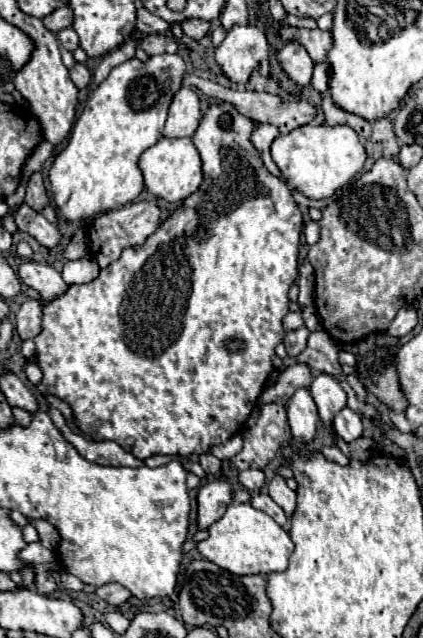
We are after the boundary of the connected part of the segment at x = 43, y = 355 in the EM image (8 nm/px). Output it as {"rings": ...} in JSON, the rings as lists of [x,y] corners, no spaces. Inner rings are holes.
{"rings":[[[227,102],[209,106],[191,138],[195,148],[201,154],[203,176],[205,176],[203,186],[193,196],[189,196],[183,202],[183,206],[177,208],[159,226],[159,230],[145,240],[145,244],[123,250],[121,258],[111,262],[107,268],[103,268],[93,282],[81,284],[81,286],[77,284],[69,286],[69,290],[63,296],[55,298],[43,308],[43,332],[35,336],[35,346],[37,346],[35,362],[43,372],[43,384],[49,388],[53,396],[61,398],[71,406],[75,424],[83,434],[89,434],[93,440],[117,442],[123,450],[127,450],[129,454],[135,454],[135,458],[139,460],[145,460],[155,454],[189,458],[191,454],[203,454],[211,446],[227,442],[245,426],[245,420],[255,408],[255,400],[261,394],[263,384],[273,372],[271,358],[275,356],[275,346],[283,342],[283,334],[285,334],[281,320],[289,312],[287,292],[299,276],[297,256],[299,256],[299,238],[303,230],[303,216],[287,184],[267,172],[267,168],[263,166],[263,160],[259,158],[259,152],[255,150],[255,146],[251,146],[251,130],[255,130],[255,126],[259,126],[259,122],[239,114],[235,106]],[[231,338],[243,340],[245,350],[237,354],[229,352],[225,348],[225,342]]]}

